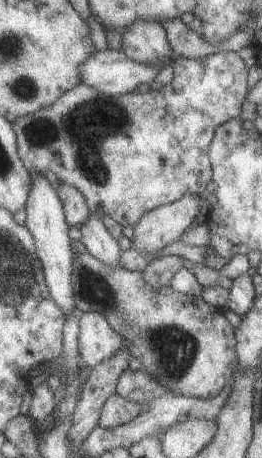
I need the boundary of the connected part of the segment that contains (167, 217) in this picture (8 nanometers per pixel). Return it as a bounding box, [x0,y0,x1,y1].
[131,194,199,254]

